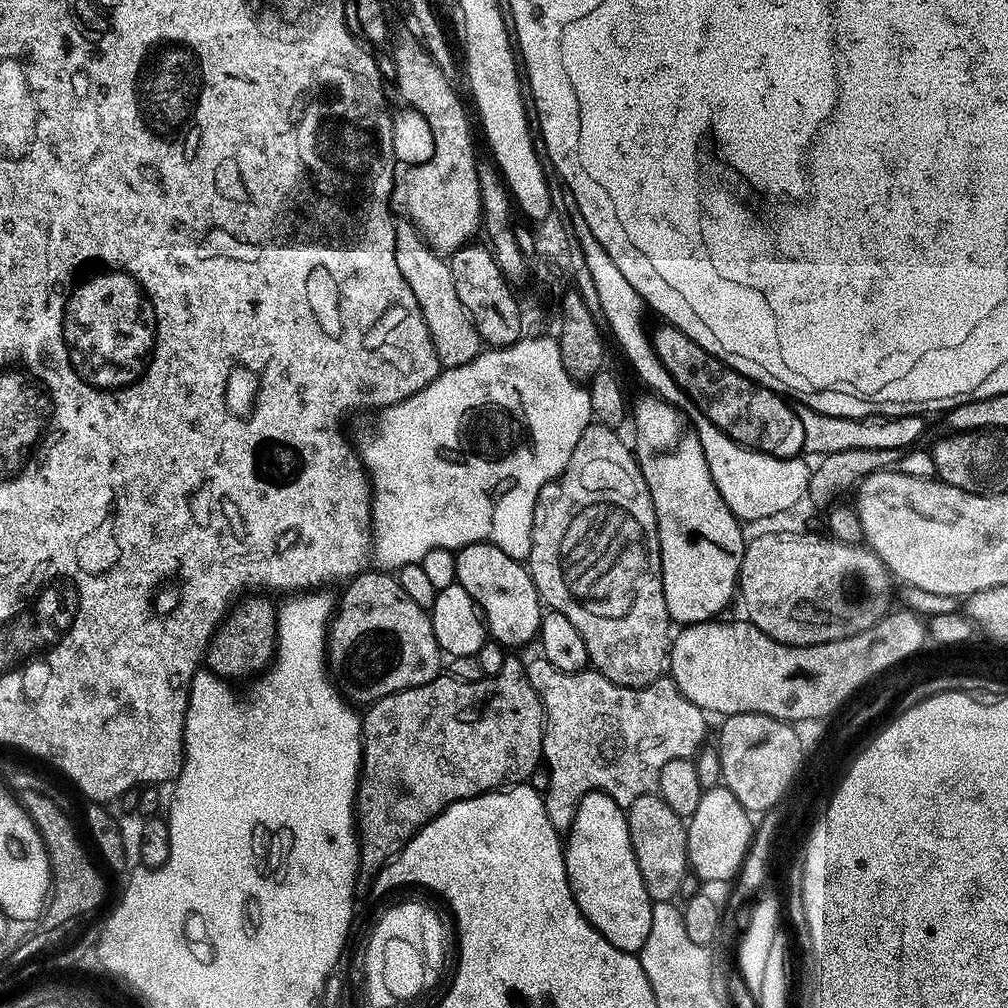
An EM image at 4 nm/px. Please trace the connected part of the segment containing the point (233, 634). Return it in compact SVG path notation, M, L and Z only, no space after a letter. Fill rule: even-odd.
M247 599L235 609L234 615L227 621L226 627L215 637L216 657L210 665L211 671L225 681L248 680L266 672L276 655L276 613L268 600Z

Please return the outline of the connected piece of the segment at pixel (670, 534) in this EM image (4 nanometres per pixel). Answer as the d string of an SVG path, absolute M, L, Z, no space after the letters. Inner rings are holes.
M656 408L656 412L640 412L640 429L634 432L634 453L640 464L641 472L645 476L646 486L649 488L651 507L656 507L656 520L660 523L660 530L656 532L658 545L658 564L662 569L664 580L664 600L668 603L671 619L677 625L687 626L693 624L715 621L732 604L737 595L740 582L740 567L745 558L747 539L741 521L726 506L714 478L710 474L710 466L706 462L706 454L702 450L702 442L695 432L684 440L684 425L680 424L680 444L676 444L676 432L672 436L656 436L656 428L652 428L652 420L660 424L660 428L676 428L680 420L672 416L672 412L664 412L664 408Z

